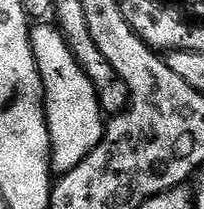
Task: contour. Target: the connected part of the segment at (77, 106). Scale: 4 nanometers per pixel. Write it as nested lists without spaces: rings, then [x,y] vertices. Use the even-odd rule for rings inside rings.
[[[49,24],[34,25],[29,35],[35,64],[45,89],[45,119],[51,140],[49,157],[54,171],[62,175],[78,166],[97,147],[105,135],[107,118],[87,72],[77,62],[61,31],[56,25],[45,25]]]

